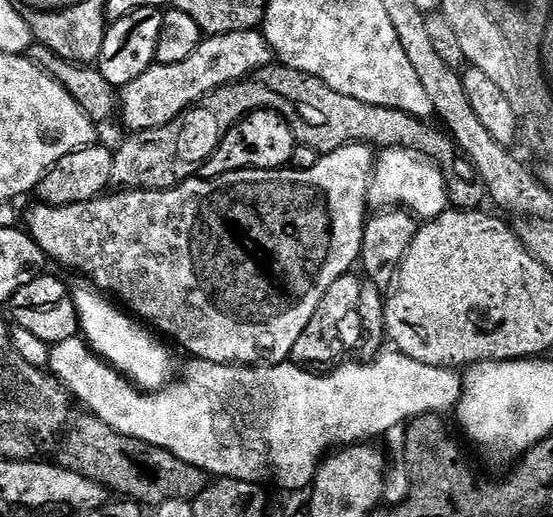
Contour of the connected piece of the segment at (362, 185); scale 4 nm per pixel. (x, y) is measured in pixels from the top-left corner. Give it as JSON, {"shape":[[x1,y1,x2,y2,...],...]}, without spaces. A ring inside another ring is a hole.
{"shape":[[353,143,338,147,332,153,317,156,314,167,310,167,309,169,294,169,291,167,285,167,283,169,243,169,242,171,230,171,226,175,218,175,217,177,202,177,197,175,191,177,188,181,182,182,180,185,176,185,173,189,120,189,119,191,105,192,103,195,90,199,86,203,74,203,73,205,46,205,43,203,35,203,36,205,32,205,28,209,28,225,26,224,26,231,36,240,38,247,42,247,42,251,55,262,55,264,57,261,58,264,65,265,68,269,80,269,81,275,84,276,81,278,91,282,101,293,111,295,131,316,151,327,157,334,163,335,169,342,177,341,186,352,192,353,188,355,191,355,195,360,222,363,223,365,284,363,291,358,292,352,294,351,294,343,298,343,298,335,302,335,302,331,306,331,306,323,310,323,310,319,314,319,314,311,318,311,318,303,322,303,322,295,326,295,326,291,330,291,334,279,343,277,345,273,349,272,349,270,359,262,360,248,362,247,362,239,364,238,364,222,366,220,366,212,370,207,368,204,368,187,370,185,370,179,372,178,373,168,373,146]]}

